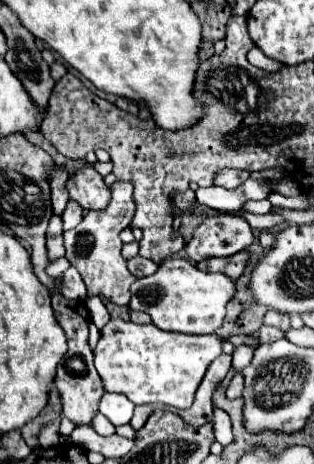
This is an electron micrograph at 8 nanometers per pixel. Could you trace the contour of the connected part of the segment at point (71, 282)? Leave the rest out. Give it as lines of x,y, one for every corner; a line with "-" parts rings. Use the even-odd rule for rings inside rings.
71,266
65,271
62,278
61,294
63,294
63,298
69,298
69,300
83,300
85,298
85,284
81,282
81,276
75,267

